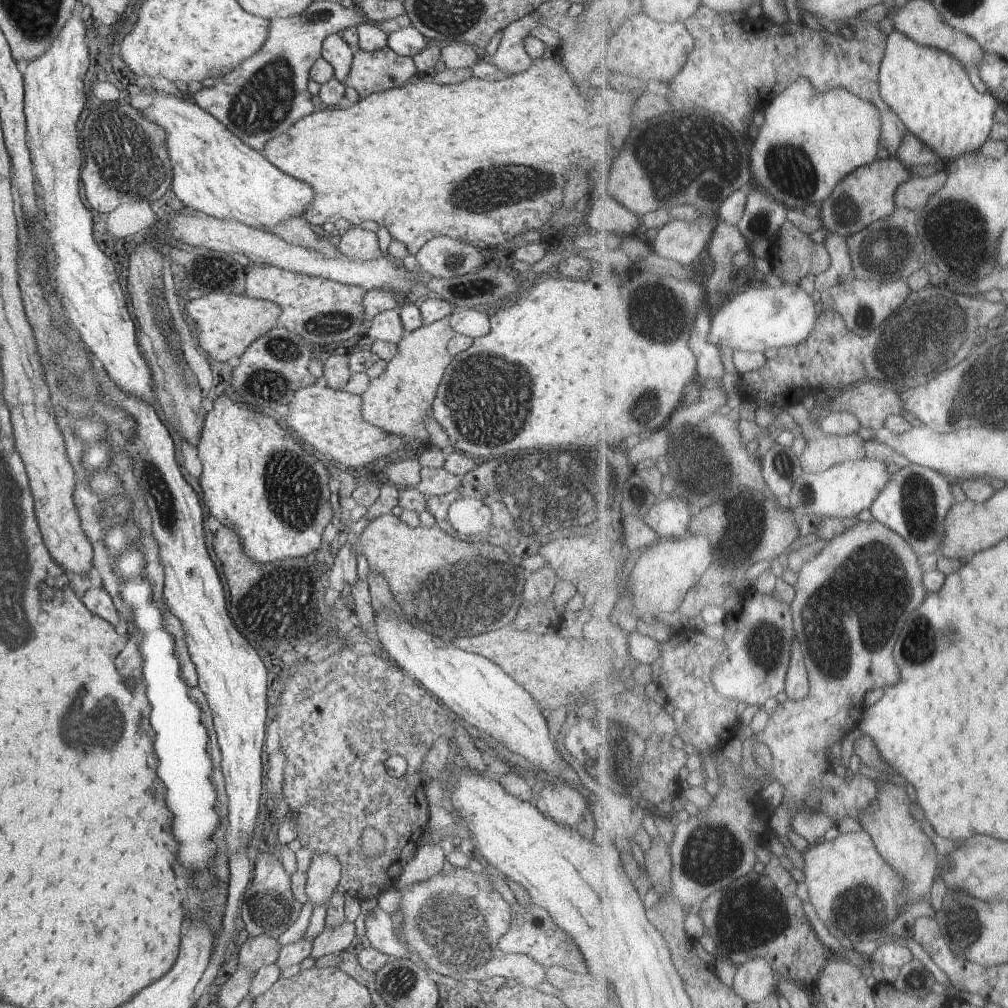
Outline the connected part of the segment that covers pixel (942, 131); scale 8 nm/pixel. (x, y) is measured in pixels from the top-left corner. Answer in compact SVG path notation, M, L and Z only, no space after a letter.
M895 30L889 38L887 59L881 70L882 93L904 120L911 133L936 150L947 165L956 159L977 152L991 140L996 127L996 112L1002 106L992 93L980 92L972 81L968 68L956 56L937 47L921 44L908 34Z

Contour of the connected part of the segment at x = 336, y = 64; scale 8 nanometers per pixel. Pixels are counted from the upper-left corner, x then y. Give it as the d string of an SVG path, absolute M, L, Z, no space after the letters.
M331 33L322 46L321 57L335 71L335 79L343 82L350 73L353 51L338 33Z

